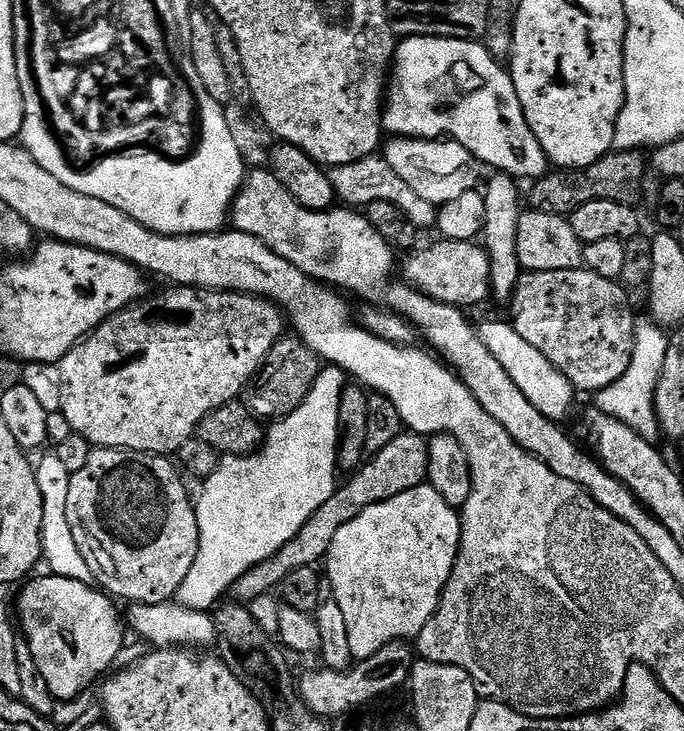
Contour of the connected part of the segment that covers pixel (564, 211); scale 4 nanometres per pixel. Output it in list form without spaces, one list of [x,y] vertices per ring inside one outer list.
[[[639,151],[635,152],[607,152],[598,162],[594,162],[585,168],[571,170],[552,170],[547,176],[541,176],[539,180],[527,189],[526,204],[533,212],[542,214],[554,214],[565,218],[571,217],[578,206],[586,206],[586,202],[598,202],[609,200],[610,202],[622,202],[635,205],[640,190],[640,180],[646,171],[646,160]]]

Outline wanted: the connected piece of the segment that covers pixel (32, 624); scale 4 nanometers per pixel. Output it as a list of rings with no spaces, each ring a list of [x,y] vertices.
[[[43,575],[29,579],[19,589],[18,628],[23,643],[30,646],[38,674],[42,674],[46,686],[50,686],[50,694],[57,701],[72,702],[79,697],[76,696],[79,692],[91,686],[95,676],[103,677],[109,671],[107,668],[119,658],[124,648],[126,624],[121,609],[119,612],[112,605],[115,603],[92,584],[83,584],[74,578]]]

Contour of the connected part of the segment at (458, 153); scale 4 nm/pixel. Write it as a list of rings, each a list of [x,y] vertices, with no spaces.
[[[392,138],[389,141],[382,148],[384,161],[390,166],[390,170],[394,170],[394,174],[398,174],[398,178],[402,178],[402,182],[406,182],[406,186],[410,186],[410,190],[414,190],[414,194],[426,198],[426,202],[437,206],[454,202],[454,198],[459,198],[461,194],[471,192],[477,187],[477,165],[466,146],[456,140]]]

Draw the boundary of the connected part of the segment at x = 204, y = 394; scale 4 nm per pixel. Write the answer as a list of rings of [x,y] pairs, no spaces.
[[[168,286],[165,289],[165,292],[160,292],[157,296],[149,295],[143,300],[131,304],[129,308],[115,312],[60,359],[58,365],[62,382],[60,412],[66,414],[73,433],[86,438],[95,447],[122,448],[125,452],[149,452],[151,456],[171,457],[173,454],[179,453],[185,442],[197,435],[202,418],[206,418],[206,414],[241,399],[242,393],[251,384],[257,372],[264,367],[270,350],[285,335],[286,317],[282,309],[262,296],[251,296],[245,292],[215,292],[209,288]]]

